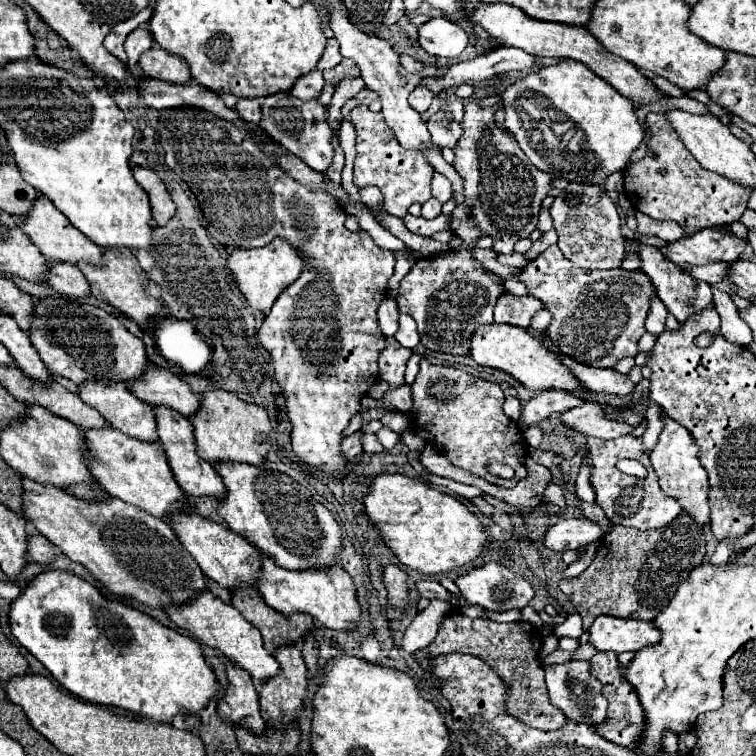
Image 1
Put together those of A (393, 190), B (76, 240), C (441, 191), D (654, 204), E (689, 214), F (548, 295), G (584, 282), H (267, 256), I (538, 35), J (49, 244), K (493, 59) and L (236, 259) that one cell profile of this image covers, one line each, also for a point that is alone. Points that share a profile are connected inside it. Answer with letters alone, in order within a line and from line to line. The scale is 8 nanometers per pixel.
A
B J
C
D E
F G
H L
I
K

